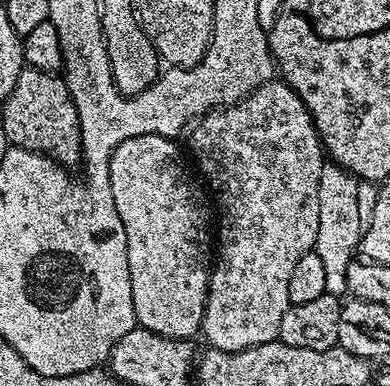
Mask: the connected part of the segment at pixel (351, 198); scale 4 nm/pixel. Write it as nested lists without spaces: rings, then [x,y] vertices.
[[[335,164],[325,165],[320,183],[318,184],[318,236],[314,247],[316,255],[322,259],[326,271],[326,291],[337,296],[343,295],[348,289],[346,272],[350,260],[356,255],[356,245],[360,243],[362,218],[360,222],[360,189],[361,183],[353,178],[348,171]]]

